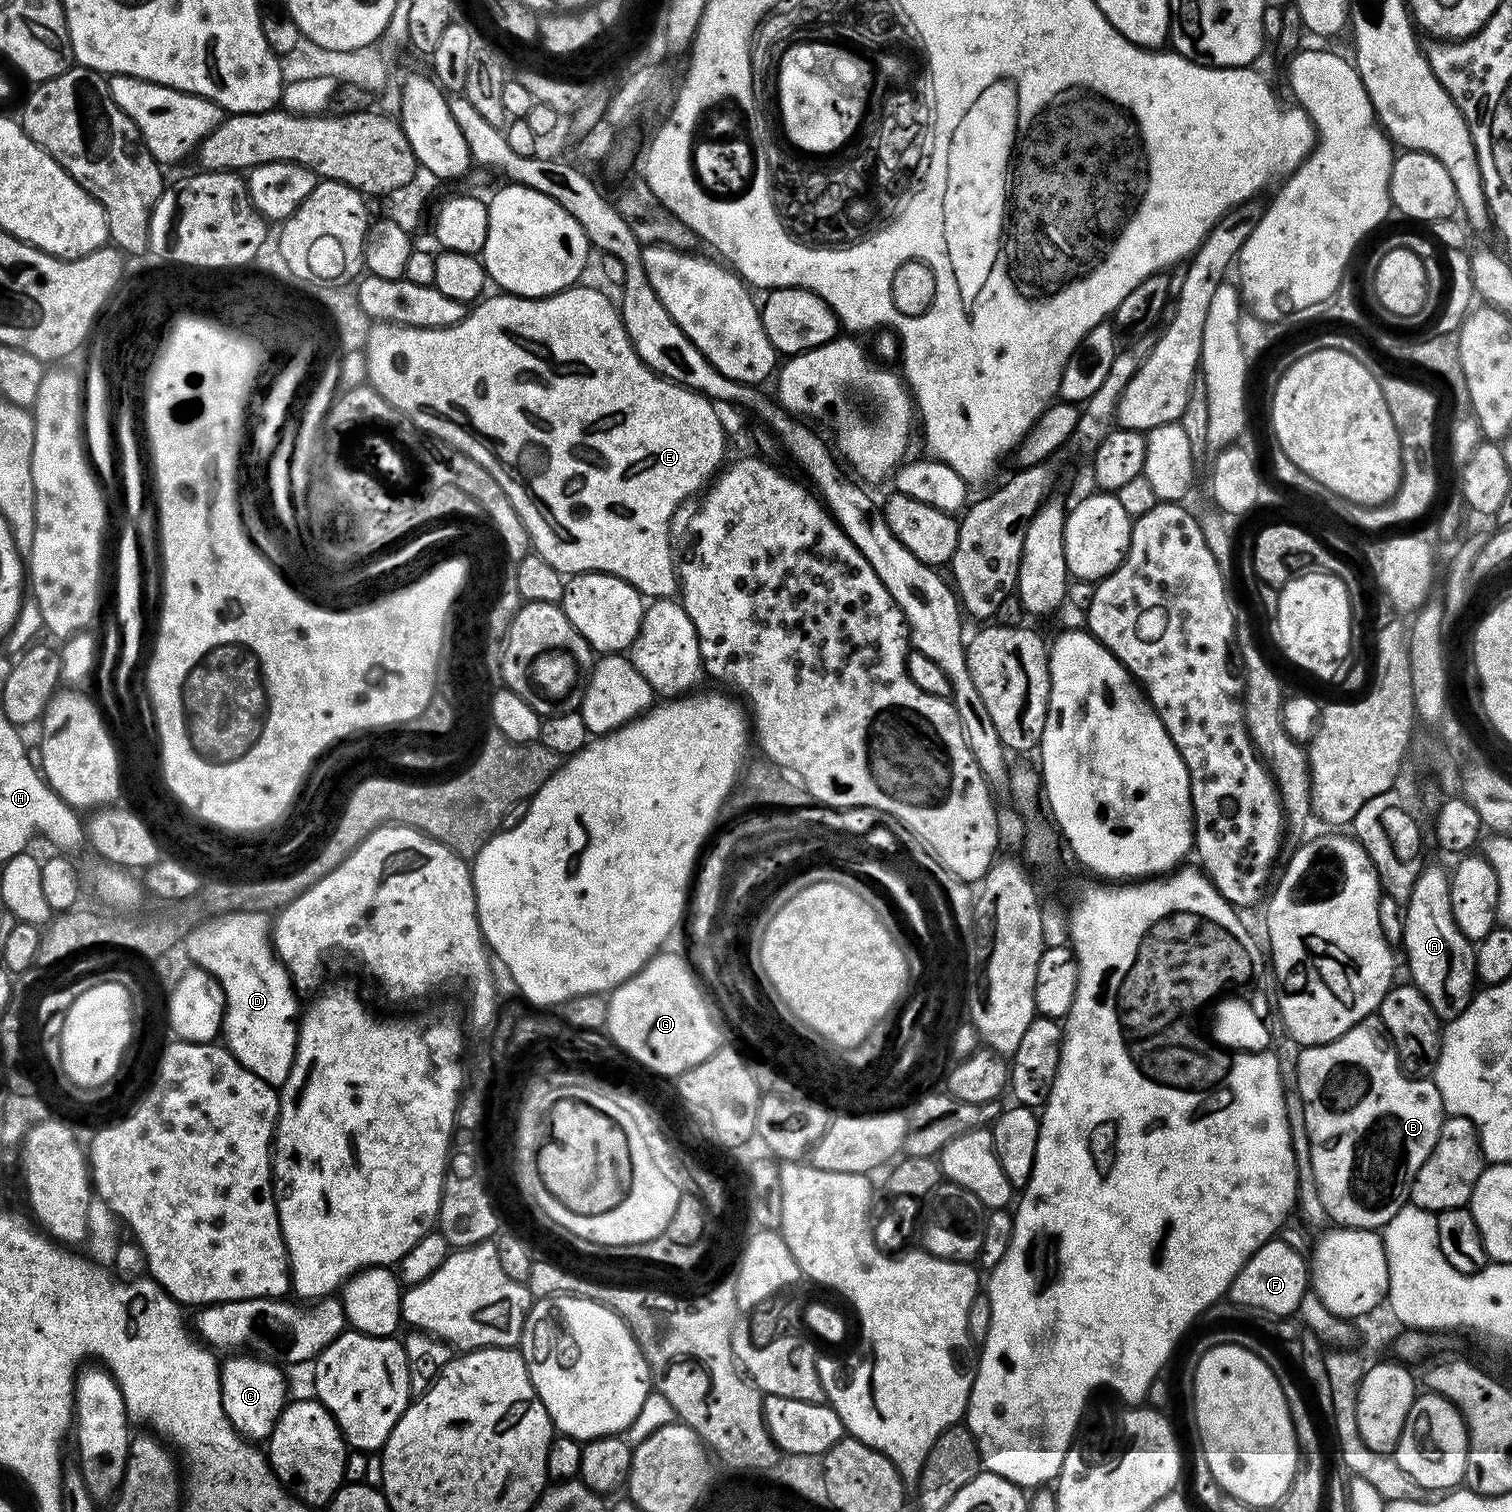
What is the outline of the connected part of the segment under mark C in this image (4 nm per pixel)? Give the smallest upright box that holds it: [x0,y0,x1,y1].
[220,1354,288,1442]

